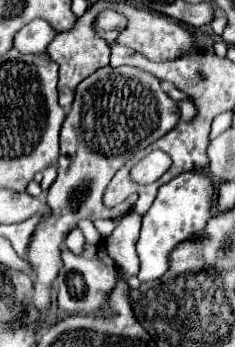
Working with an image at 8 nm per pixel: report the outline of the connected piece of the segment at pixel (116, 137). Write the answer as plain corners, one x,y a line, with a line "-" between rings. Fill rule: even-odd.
104,66
78,84
72,110
60,130
58,178
50,186
46,198
52,214
38,224
38,232
34,232
30,252
26,254
26,260
34,264
36,272
34,296
30,298
30,304
34,304
40,314
50,306
50,288
62,266
62,240
78,226
78,220
118,220
134,208
138,200
136,194
114,208
106,208
102,204
102,194
114,172
132,158
134,150
142,150
150,142
156,142
160,136
170,132
178,120
178,104
162,90
160,80
144,70
132,66
-
88,144
92,144
92,148

